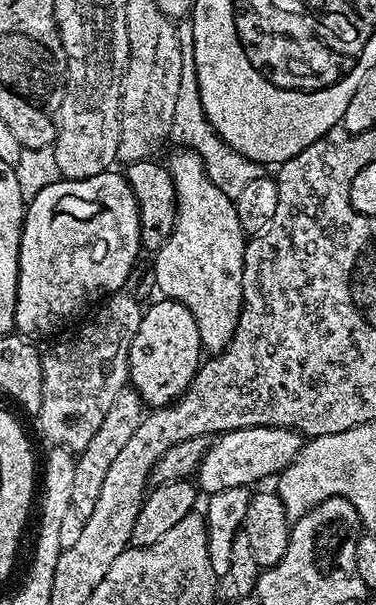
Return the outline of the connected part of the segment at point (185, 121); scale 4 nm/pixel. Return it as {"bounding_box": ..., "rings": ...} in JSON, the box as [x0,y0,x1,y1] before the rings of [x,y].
{"bounding_box":[169,23,264,198],"rings":[[[189,23],[183,24],[178,29],[180,39],[180,51],[182,52],[182,70],[180,71],[180,92],[176,95],[176,108],[172,114],[172,127],[170,128],[169,140],[175,141],[175,146],[185,147],[198,154],[208,179],[220,185],[224,195],[236,198],[248,183],[264,176],[263,166],[256,161],[248,161],[244,155],[240,155],[218,132],[210,126],[210,120],[200,103],[200,89],[196,79],[196,63],[194,62],[194,40],[192,39],[192,27]]]}

